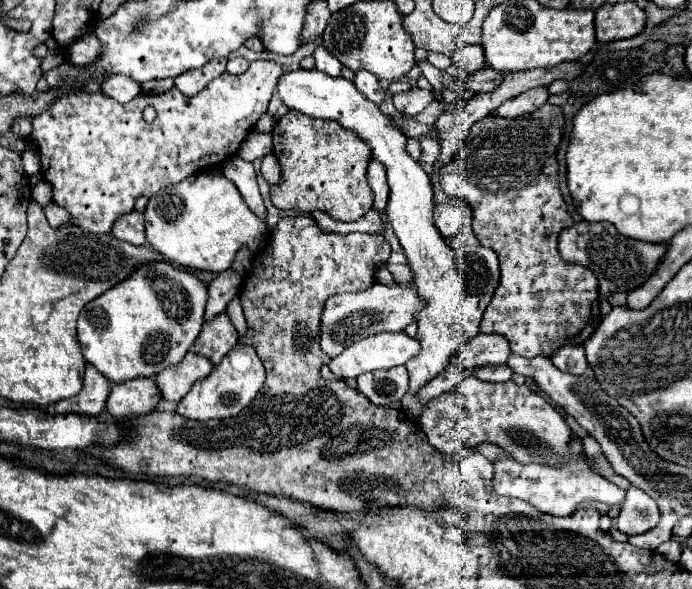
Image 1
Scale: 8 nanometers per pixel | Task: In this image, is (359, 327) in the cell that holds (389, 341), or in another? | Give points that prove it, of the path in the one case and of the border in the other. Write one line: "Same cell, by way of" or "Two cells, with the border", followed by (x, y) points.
Two cells, with the border (331, 359), (339, 356), (348, 346), (352, 346), (352, 344), (368, 336), (381, 334), (382, 332), (404, 331)

